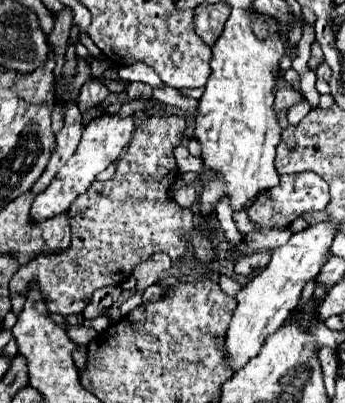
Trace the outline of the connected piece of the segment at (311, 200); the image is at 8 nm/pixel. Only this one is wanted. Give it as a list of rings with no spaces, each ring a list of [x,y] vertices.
[[[305,171],[295,175],[281,175],[281,183],[269,189],[267,193],[261,193],[257,201],[247,209],[249,219],[255,221],[261,227],[261,231],[249,233],[245,241],[253,251],[265,251],[265,249],[275,249],[279,245],[285,245],[285,241],[291,237],[287,225],[305,211],[321,211],[327,203],[329,203],[329,189],[317,173]]]

